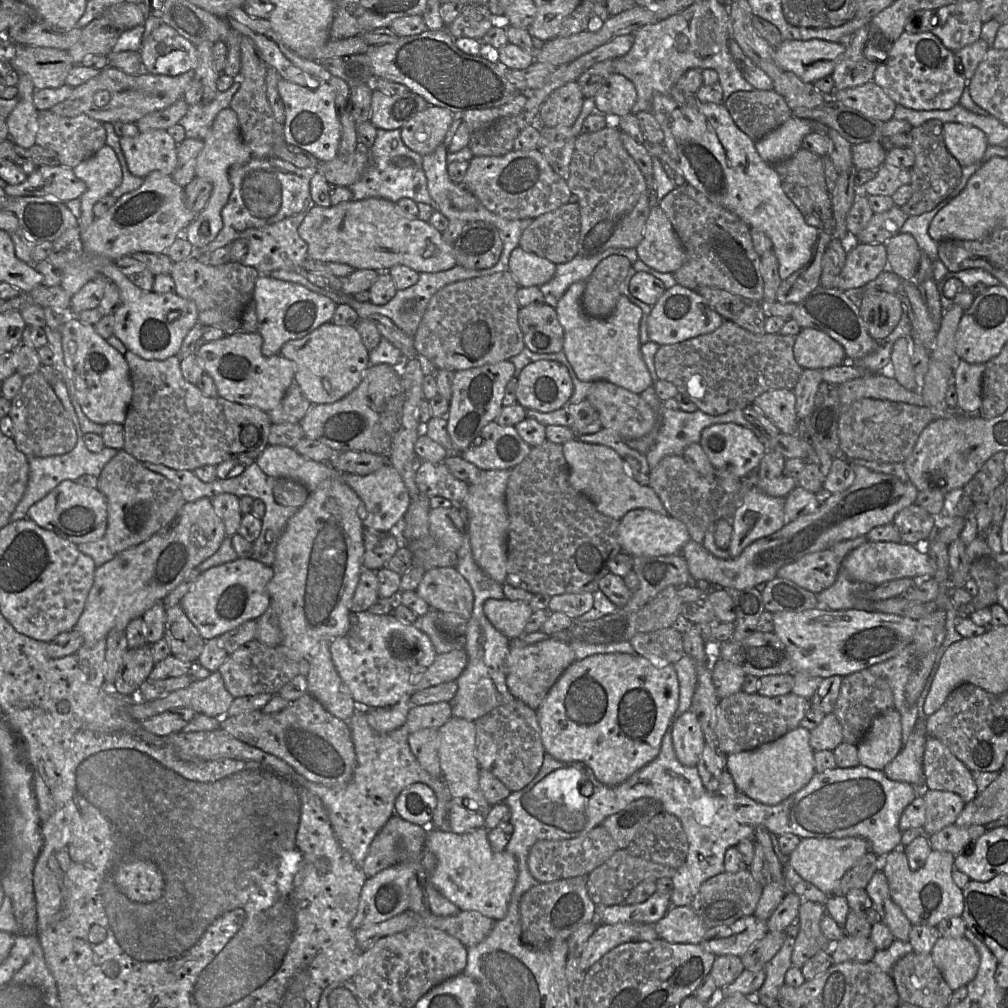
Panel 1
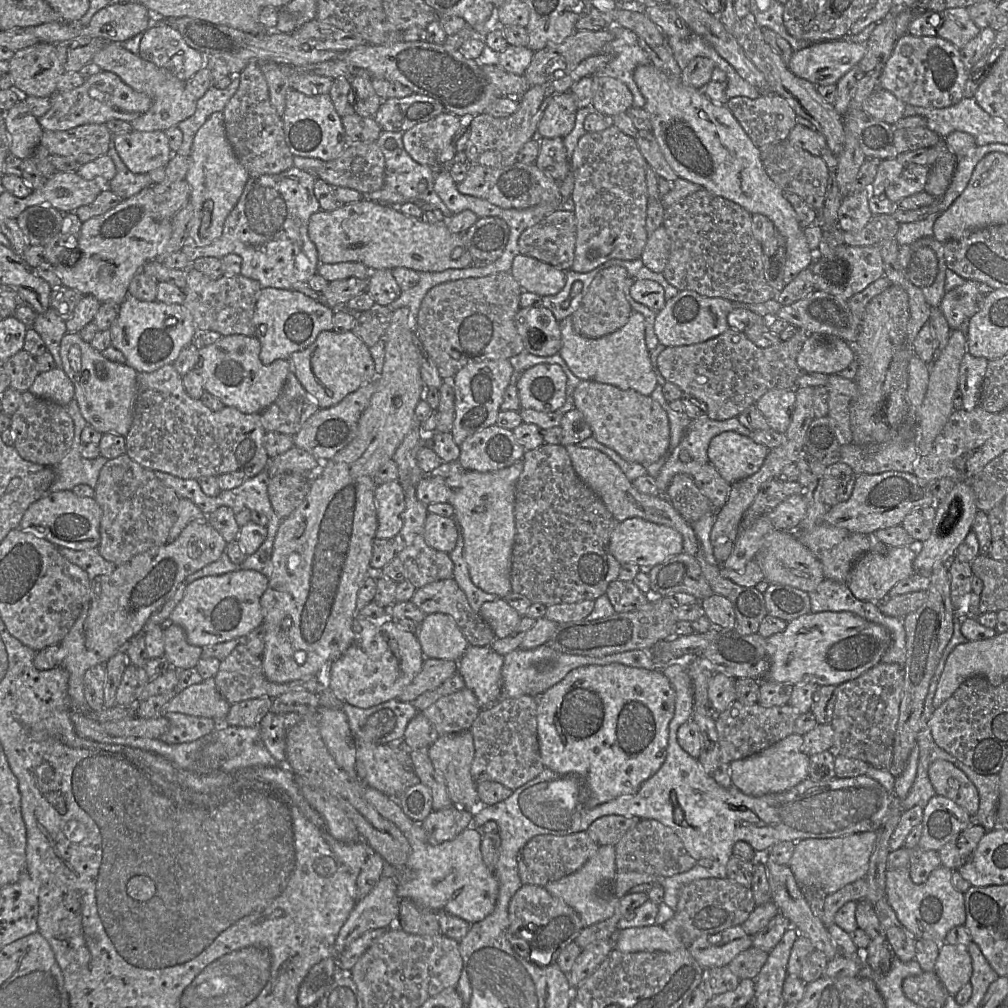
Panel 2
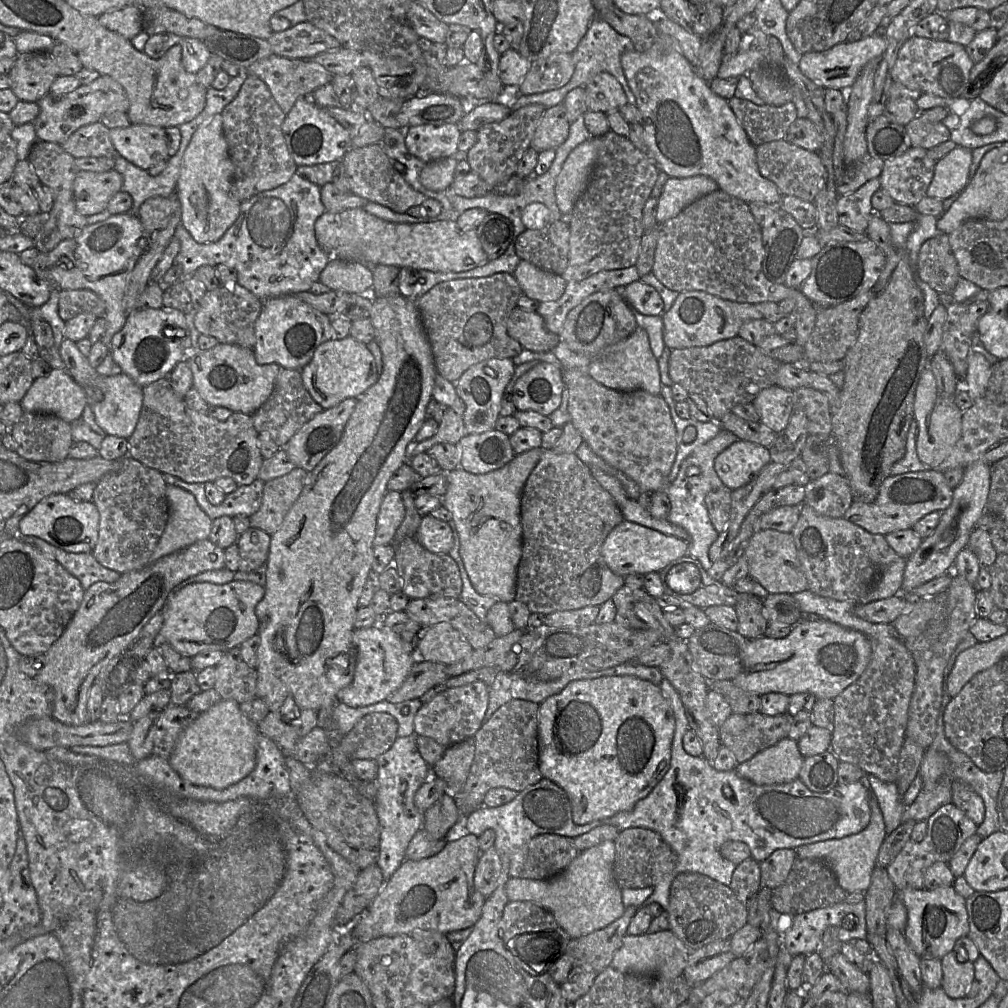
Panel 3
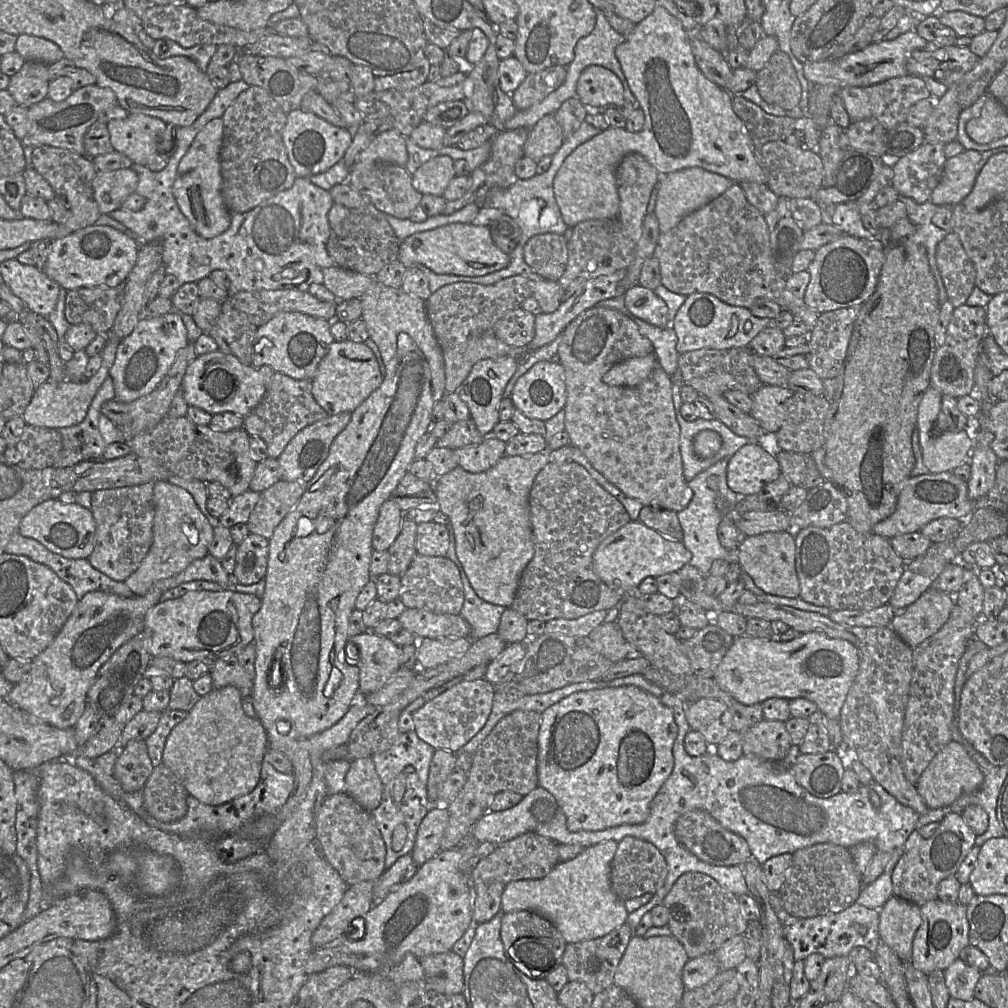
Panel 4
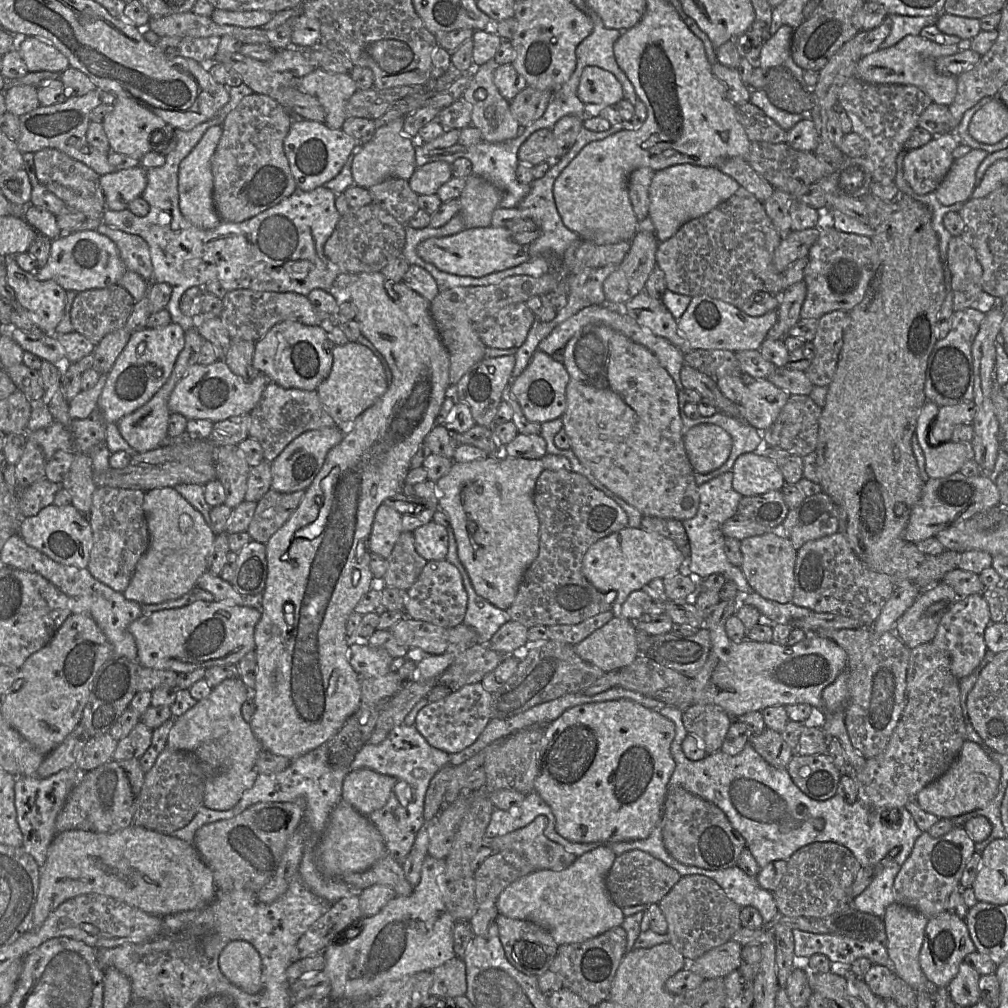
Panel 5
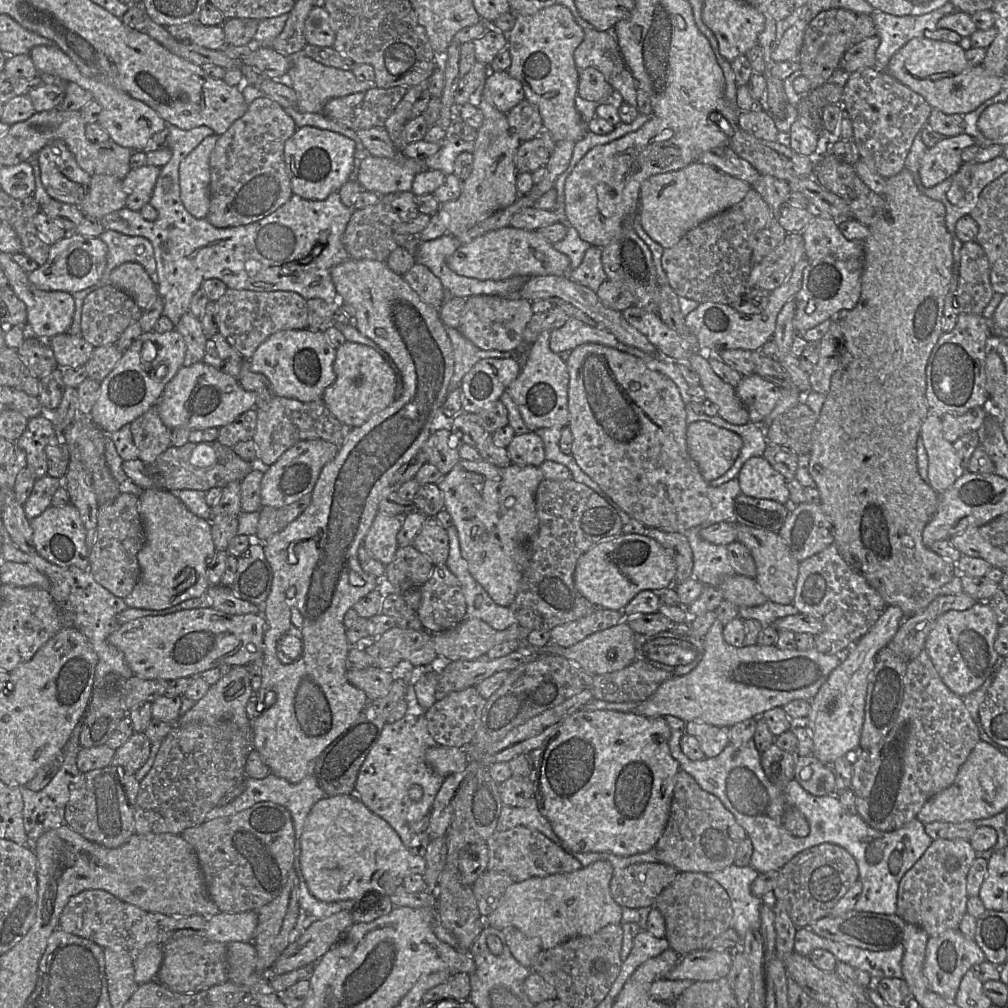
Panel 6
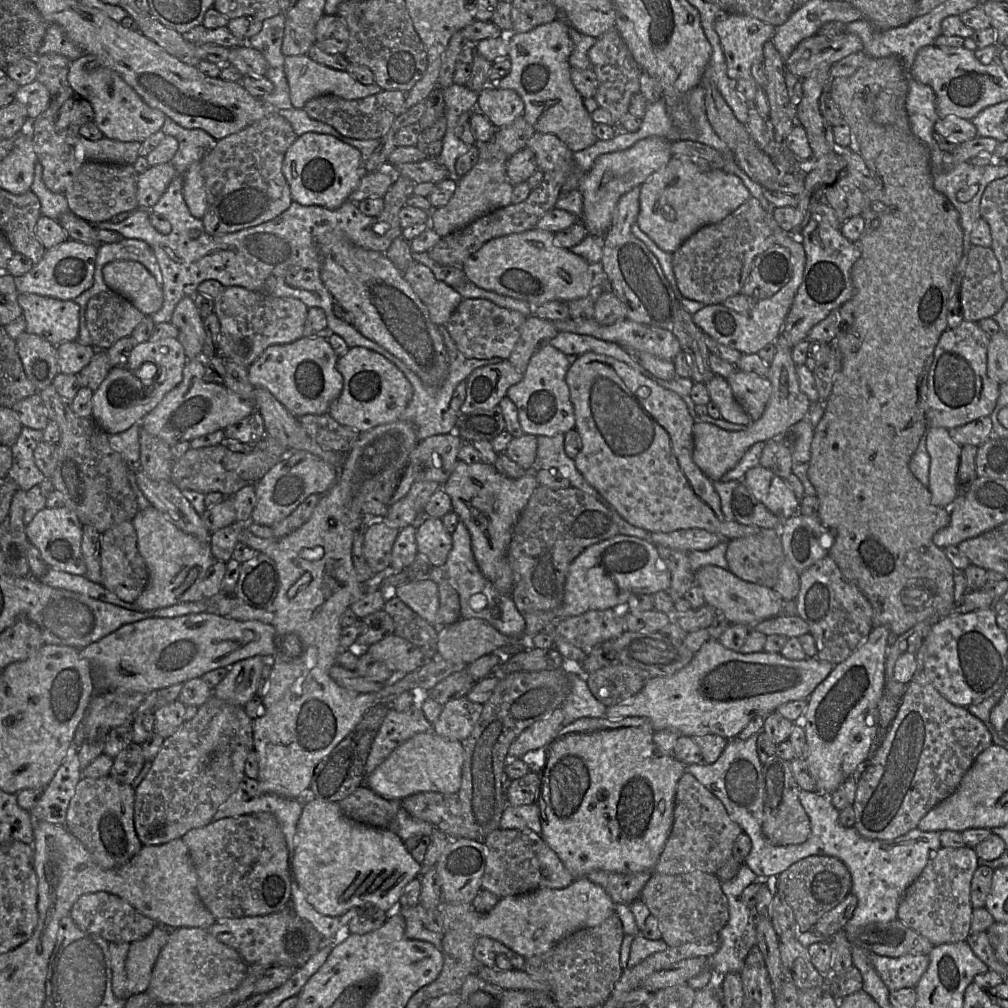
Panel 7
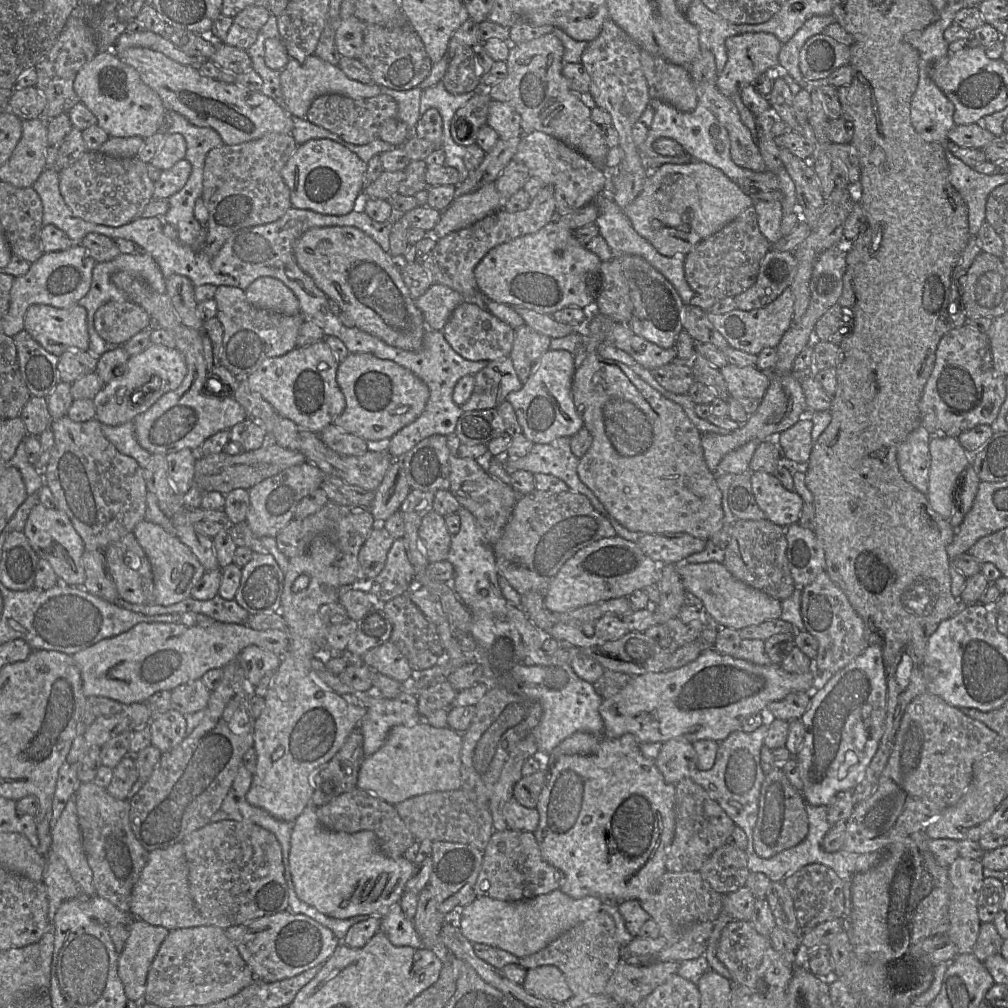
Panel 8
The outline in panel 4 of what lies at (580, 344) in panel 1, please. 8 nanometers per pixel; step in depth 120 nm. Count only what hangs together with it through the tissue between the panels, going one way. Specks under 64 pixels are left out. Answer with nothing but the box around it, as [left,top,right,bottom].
[603,353,658,387]

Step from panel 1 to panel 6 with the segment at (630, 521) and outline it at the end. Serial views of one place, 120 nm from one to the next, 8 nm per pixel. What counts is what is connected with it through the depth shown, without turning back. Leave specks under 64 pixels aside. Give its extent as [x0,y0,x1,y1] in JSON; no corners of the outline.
[574,534,675,610]

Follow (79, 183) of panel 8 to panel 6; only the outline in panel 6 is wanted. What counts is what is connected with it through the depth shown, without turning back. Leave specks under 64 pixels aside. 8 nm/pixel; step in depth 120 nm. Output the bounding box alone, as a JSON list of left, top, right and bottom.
[78,174,126,219]

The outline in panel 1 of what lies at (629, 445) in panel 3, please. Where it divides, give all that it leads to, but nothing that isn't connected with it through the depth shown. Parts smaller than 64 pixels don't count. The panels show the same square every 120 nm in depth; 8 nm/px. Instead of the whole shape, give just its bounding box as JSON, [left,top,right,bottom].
[586,381,656,439]

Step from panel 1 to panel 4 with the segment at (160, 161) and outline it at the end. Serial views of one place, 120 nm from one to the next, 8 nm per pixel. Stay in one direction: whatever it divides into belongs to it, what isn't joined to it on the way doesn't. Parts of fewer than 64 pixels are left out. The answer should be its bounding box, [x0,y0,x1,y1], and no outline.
[107,113,166,166]

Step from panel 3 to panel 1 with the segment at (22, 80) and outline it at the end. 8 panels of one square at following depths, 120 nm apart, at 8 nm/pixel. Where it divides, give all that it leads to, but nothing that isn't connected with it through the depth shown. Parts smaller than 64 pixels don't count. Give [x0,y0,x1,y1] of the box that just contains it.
[10,46,74,90]

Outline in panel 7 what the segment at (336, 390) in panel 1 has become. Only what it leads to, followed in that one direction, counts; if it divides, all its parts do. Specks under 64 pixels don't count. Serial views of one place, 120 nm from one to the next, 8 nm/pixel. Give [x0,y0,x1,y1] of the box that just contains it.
[328,347,413,433]

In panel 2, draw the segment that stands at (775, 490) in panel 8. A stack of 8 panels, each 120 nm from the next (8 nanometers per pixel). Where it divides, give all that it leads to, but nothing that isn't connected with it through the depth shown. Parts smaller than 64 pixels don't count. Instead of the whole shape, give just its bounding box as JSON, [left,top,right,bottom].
[708,431,769,484]

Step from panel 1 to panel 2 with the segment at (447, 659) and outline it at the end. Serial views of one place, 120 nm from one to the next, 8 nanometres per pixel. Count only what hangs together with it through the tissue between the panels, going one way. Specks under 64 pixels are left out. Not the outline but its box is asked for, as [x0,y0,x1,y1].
[398,658,458,702]

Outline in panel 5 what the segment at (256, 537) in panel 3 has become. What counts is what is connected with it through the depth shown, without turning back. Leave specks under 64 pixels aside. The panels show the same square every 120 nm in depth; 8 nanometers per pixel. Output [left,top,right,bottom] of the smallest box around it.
[231,539,266,595]

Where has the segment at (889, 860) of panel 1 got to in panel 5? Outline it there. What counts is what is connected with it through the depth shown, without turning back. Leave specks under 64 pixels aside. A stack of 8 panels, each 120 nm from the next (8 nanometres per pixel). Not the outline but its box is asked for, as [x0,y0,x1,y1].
[919,911,977,988]

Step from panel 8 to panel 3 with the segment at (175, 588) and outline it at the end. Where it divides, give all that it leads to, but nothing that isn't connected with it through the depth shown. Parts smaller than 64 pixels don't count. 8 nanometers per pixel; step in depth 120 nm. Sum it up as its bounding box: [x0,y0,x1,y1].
[149,485,212,563]

